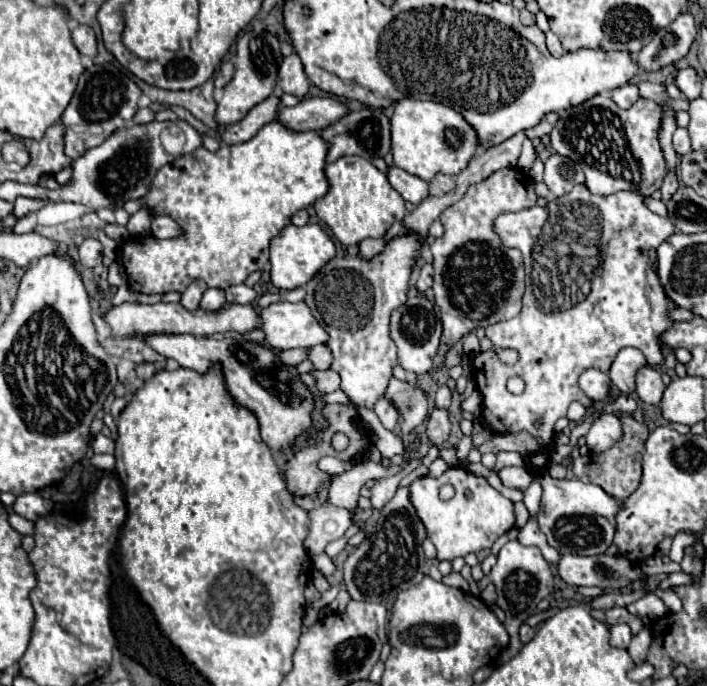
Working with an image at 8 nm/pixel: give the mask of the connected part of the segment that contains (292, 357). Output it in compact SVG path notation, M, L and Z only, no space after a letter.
M297 348L297 350L283 350L283 352L279 352L279 356L281 356L281 362L289 364L289 366L295 366L295 364L299 364L299 362L303 362L307 358L305 350L301 350L301 348Z

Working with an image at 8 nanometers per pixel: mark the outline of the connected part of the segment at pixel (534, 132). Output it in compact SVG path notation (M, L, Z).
M541 120L537 126L533 126L533 128L529 128L525 134L527 134L527 138L545 138L547 134L551 132L551 124L547 124L545 120Z

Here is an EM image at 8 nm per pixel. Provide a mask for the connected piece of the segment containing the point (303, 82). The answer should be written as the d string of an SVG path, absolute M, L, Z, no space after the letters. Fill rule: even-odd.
M295 52L283 60L277 76L277 86L297 98L303 98L309 92L309 78L305 76L301 58Z

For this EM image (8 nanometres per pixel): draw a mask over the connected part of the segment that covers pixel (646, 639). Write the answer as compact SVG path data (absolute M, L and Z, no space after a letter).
M644 626L641 631L632 638L628 652L636 664L642 664L647 657L647 646L652 640L651 630Z

